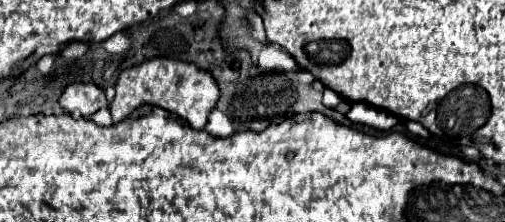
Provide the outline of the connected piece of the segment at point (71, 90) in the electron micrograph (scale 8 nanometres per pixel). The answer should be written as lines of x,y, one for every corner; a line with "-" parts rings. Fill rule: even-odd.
71,83
61,93
59,105
63,107
63,111
89,117
97,109
107,107
107,101
105,101
103,89
97,87
95,83

